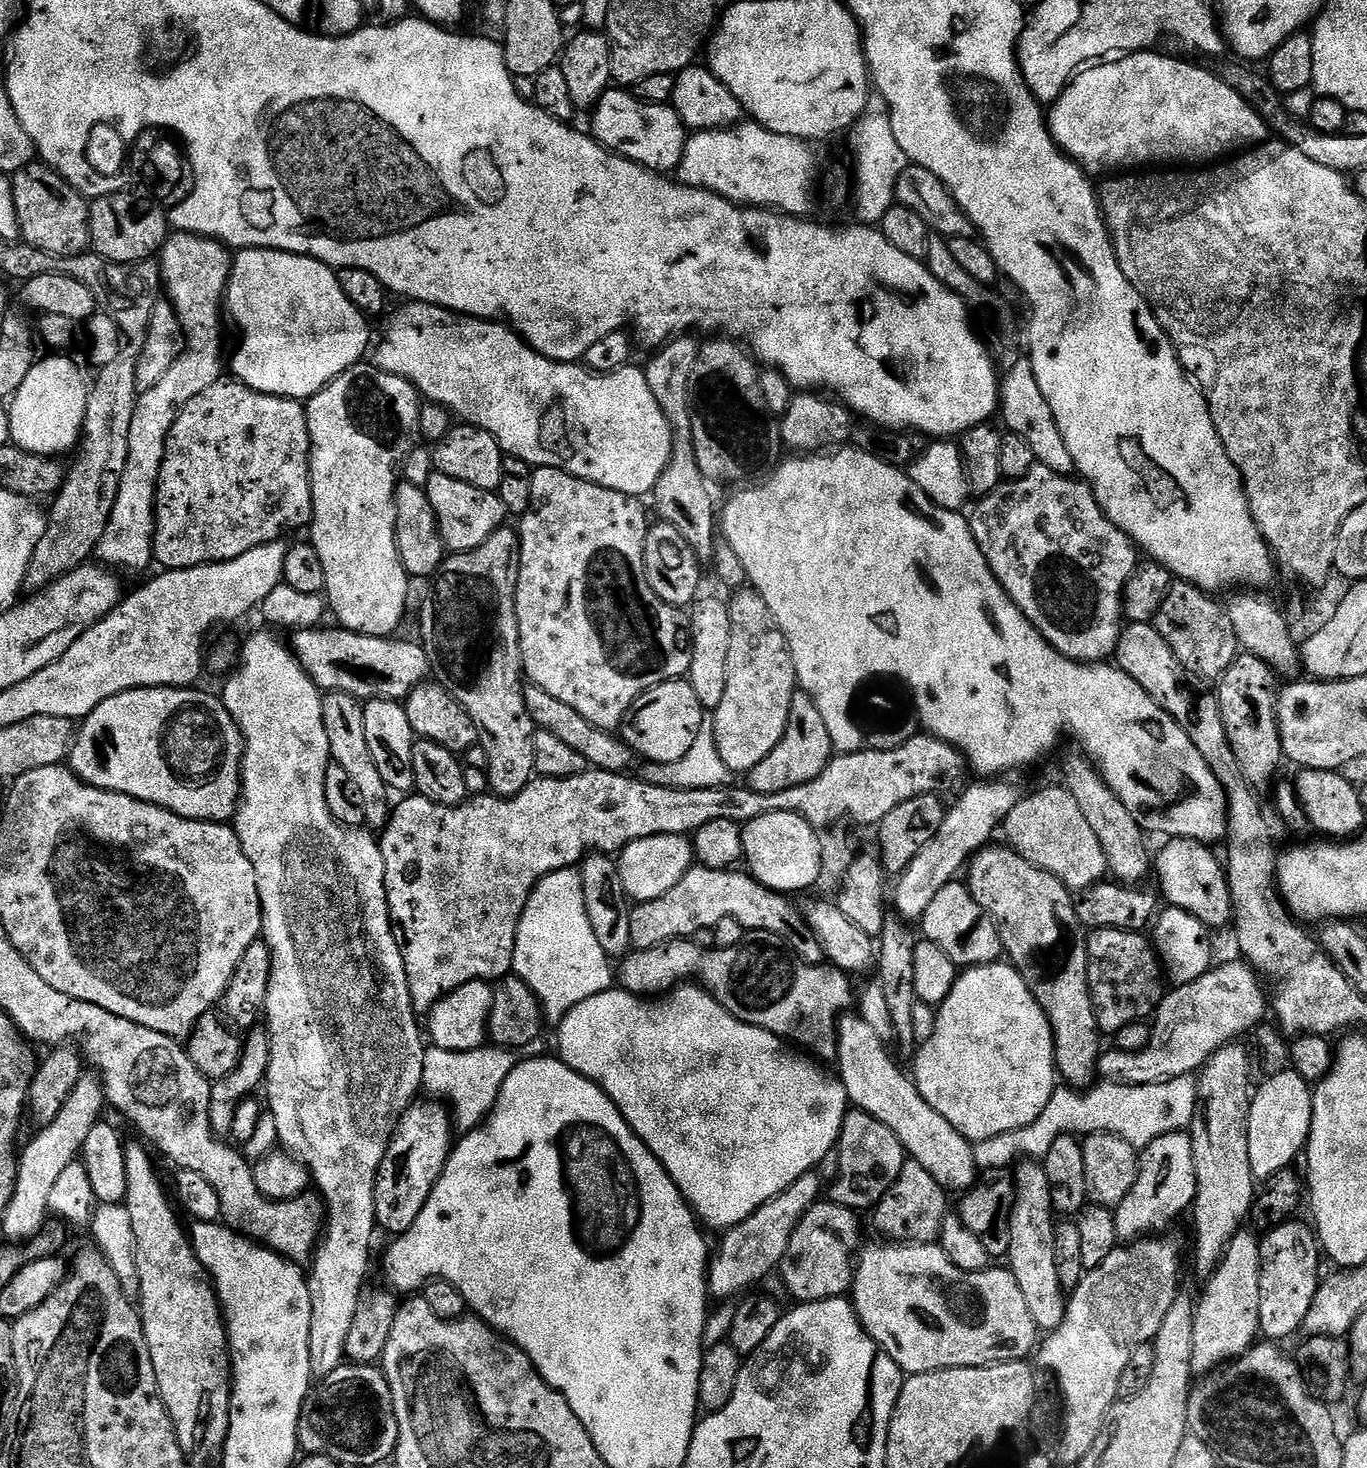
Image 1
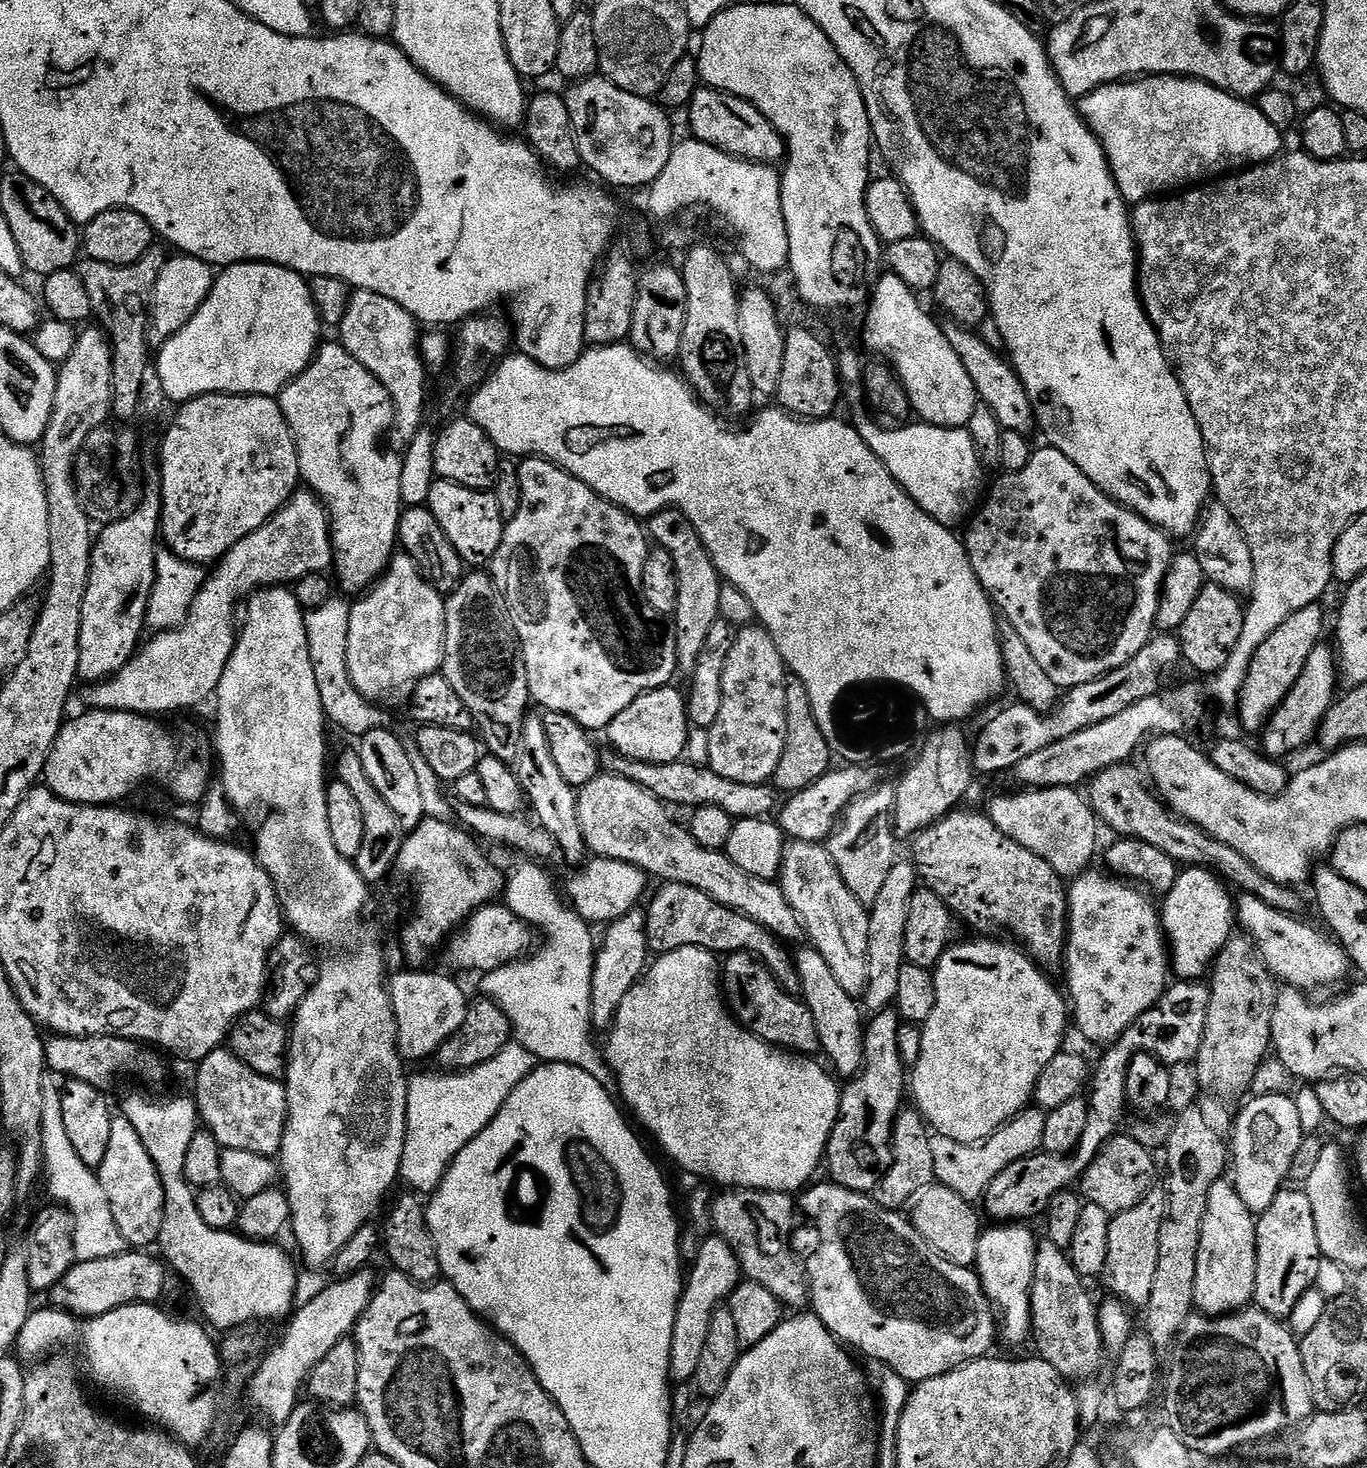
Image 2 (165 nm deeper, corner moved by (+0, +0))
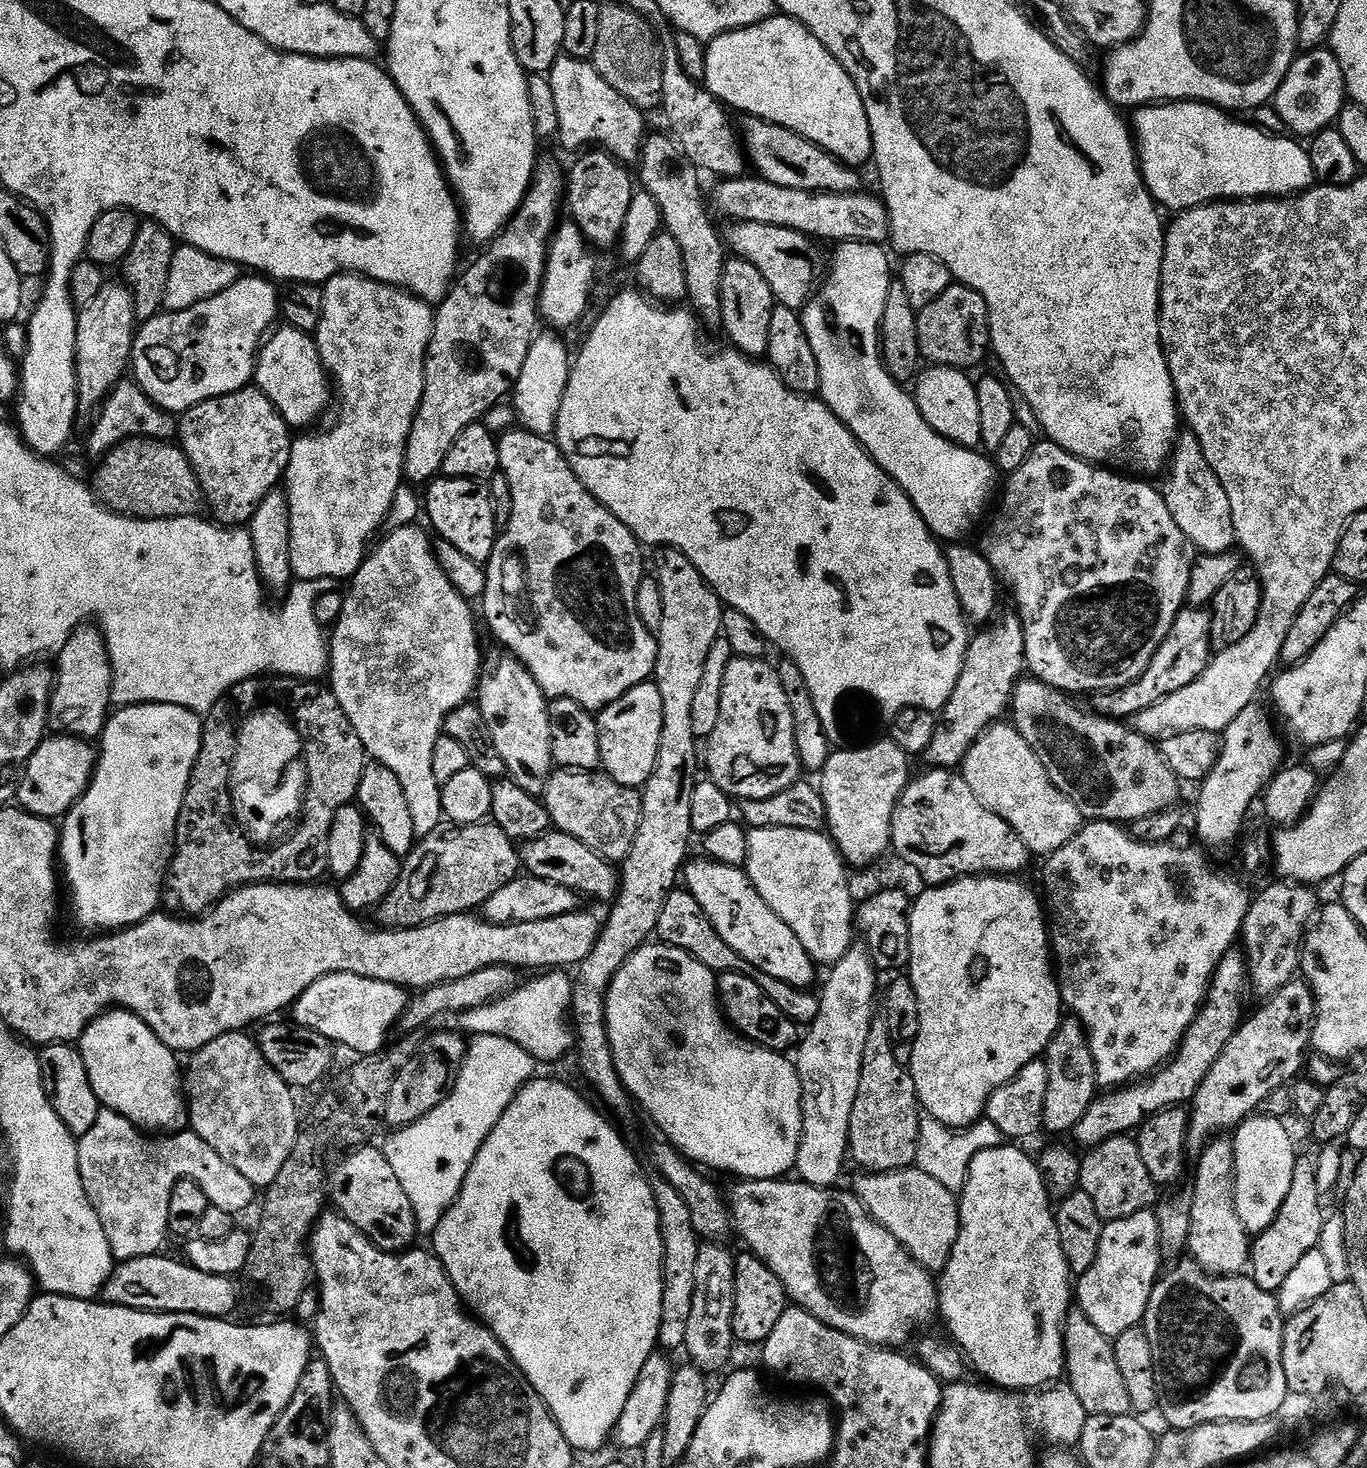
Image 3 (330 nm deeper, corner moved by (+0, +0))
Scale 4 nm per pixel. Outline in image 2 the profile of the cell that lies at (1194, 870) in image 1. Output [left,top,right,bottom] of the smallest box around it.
[1236,894,1350,990]

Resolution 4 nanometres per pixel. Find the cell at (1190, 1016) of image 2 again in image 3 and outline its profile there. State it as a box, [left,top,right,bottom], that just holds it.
[1074,946,1248,1150]

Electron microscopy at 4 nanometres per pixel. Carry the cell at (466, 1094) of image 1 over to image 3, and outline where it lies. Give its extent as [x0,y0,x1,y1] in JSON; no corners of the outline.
[382,1036,538,1233]

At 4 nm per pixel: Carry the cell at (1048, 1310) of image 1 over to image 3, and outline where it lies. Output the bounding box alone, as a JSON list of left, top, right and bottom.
[1064,1310,1133,1416]

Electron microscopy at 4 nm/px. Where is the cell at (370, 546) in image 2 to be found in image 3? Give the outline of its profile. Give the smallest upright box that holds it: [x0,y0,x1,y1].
[254,327,334,430]

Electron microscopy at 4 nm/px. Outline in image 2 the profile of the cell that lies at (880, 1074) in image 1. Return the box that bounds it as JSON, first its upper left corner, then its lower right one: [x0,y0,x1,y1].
[794,946,866,1078]

